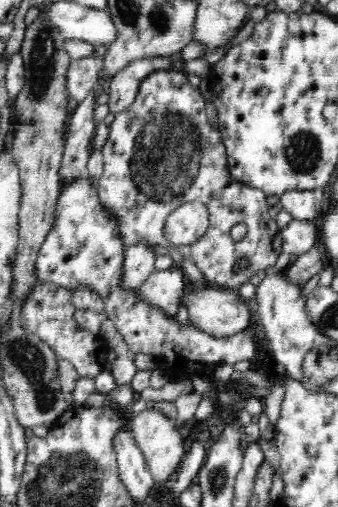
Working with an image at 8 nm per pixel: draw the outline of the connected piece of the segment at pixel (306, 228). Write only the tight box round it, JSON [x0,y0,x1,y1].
[282,220,320,257]

